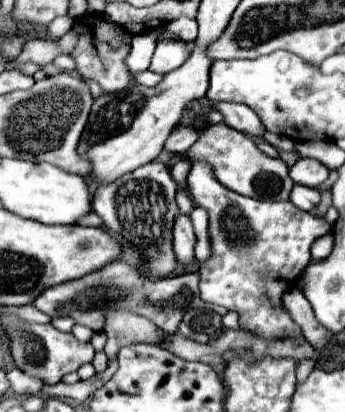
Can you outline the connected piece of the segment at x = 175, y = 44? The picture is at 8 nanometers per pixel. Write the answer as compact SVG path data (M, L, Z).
M160 38L152 56L150 70L158 74L168 74L182 66L192 54L196 42L184 42L178 38Z

